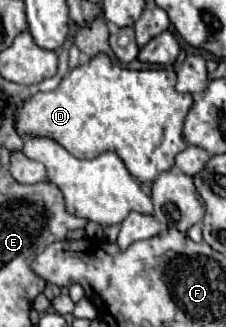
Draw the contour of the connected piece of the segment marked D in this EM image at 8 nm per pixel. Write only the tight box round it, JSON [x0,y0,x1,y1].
[16,53,208,183]

